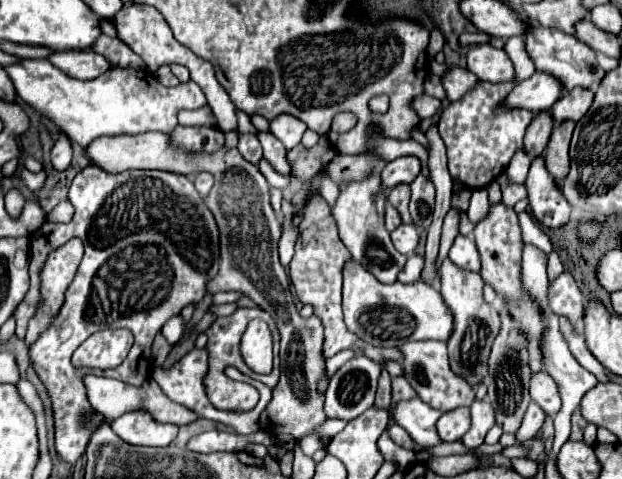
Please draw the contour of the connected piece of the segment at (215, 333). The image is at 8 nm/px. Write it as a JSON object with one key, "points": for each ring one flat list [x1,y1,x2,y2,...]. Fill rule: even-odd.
{"points":[[259,307,237,309,235,316,218,318,218,320,214,322,214,326,210,326,210,328,206,330,206,334,208,334,208,344,206,344,206,348,208,348,208,352,210,352,210,370,208,370,208,374,206,374,206,394,208,394,210,400,214,400,214,404,216,404,218,408,220,408,220,402,216,402,216,400,218,400,218,388,226,388,226,376,224,376,224,368,226,368,226,366,234,366,234,368,238,368,242,374,246,374,246,376,250,376,250,378,254,378,254,380,260,380,260,382,264,382,264,384,268,384,268,386,278,384,278,376,280,376,280,360,278,360,280,334,278,334,278,330,276,330,275,320,272,320,272,317,268,313],[254,318,262,318,264,322,270,326,270,332,272,332,272,338,274,338,274,352,276,352,274,358,276,358,276,360,274,360,274,370,272,370,270,376,260,376,260,374,252,372,252,370,246,366,246,362,244,362,244,358,242,358,242,354,240,354,242,334,244,334,248,322,254,320]]}

